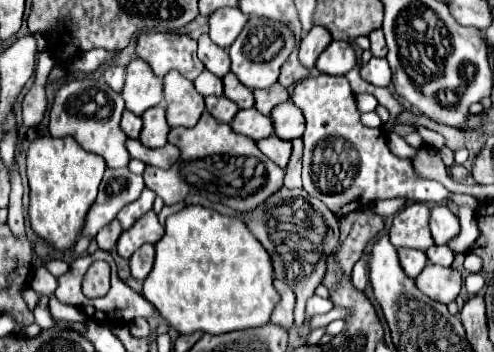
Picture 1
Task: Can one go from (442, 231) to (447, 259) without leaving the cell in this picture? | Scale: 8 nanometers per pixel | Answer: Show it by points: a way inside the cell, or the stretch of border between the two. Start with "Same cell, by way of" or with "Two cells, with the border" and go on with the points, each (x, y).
Two cells, with the border (434, 244), (440, 246), (447, 245)

